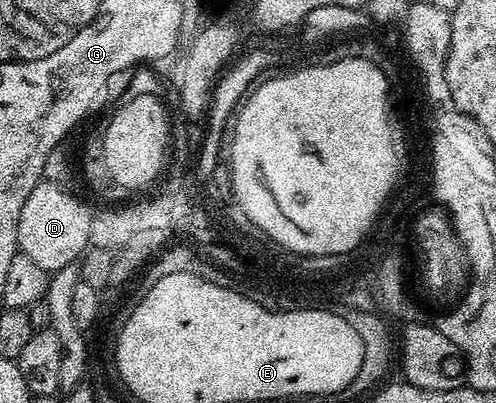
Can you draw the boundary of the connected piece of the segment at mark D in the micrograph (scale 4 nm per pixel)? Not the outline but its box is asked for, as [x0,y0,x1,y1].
[17,181,92,273]

